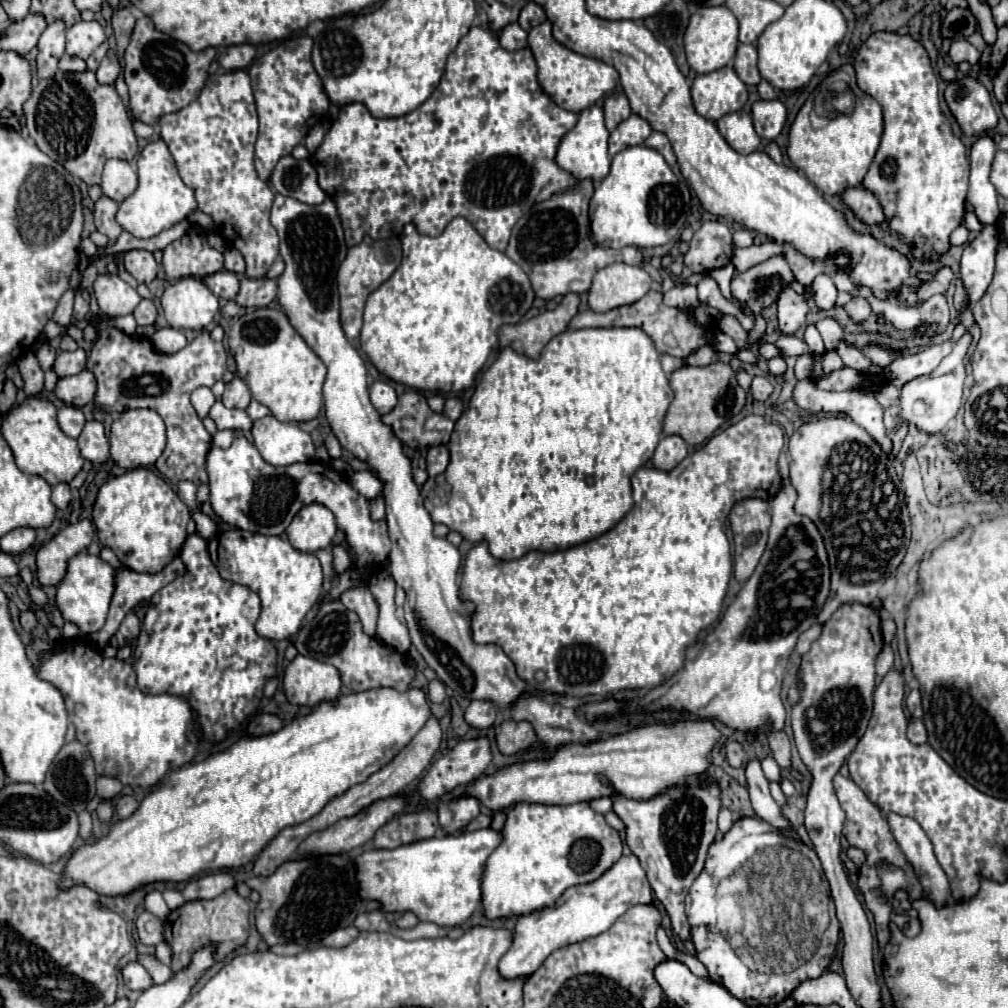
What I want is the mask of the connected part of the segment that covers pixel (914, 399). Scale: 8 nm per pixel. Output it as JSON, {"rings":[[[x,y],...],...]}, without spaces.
{"rings":[[[963,335],[953,351],[941,361],[941,365],[931,371],[929,375],[921,375],[915,377],[911,381],[907,381],[901,387],[901,395],[899,395],[899,415],[897,415],[897,427],[901,425],[915,425],[919,431],[925,431],[929,435],[939,433],[959,411],[961,407],[961,395],[963,395],[963,381],[965,381],[965,355],[967,349],[971,345],[971,337]]]}

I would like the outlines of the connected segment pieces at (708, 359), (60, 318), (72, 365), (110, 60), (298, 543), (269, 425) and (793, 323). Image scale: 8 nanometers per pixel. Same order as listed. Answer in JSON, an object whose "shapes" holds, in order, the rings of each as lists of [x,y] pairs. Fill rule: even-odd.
{"shapes":[[[[710,346],[701,347],[697,353],[693,353],[693,355],[689,355],[685,361],[687,361],[687,365],[709,365],[709,363],[713,363],[715,361],[716,351]]],[[[65,291],[57,309],[55,309],[55,315],[53,315],[53,321],[67,327],[71,325],[71,315],[73,315],[73,291]]],[[[77,349],[77,351],[61,351],[55,359],[53,365],[55,373],[63,379],[63,377],[71,377],[77,375],[85,369],[85,351]]],[[[109,49],[105,59],[101,61],[101,65],[97,69],[97,81],[105,83],[105,85],[111,85],[111,83],[117,81],[119,71],[121,71],[121,65],[119,65],[117,53],[115,53],[115,49]]],[[[319,503],[303,507],[287,527],[289,541],[301,553],[315,553],[331,547],[335,533],[335,515]]],[[[267,415],[257,419],[251,431],[255,447],[271,465],[293,465],[315,459],[311,435],[305,433],[297,423],[281,423]]],[[[785,287],[777,297],[779,307],[779,327],[783,333],[795,333],[799,327],[805,325],[805,315],[809,311],[807,301],[797,295],[791,287]]]]}

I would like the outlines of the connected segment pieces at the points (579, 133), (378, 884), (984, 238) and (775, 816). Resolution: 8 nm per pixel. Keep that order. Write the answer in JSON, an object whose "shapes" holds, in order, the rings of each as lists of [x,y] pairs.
{"shapes":[[[[591,105],[579,113],[577,125],[561,139],[559,149],[557,149],[557,163],[561,169],[569,171],[577,179],[593,179],[601,181],[609,173],[611,157],[607,153],[607,139],[609,131],[605,127],[605,115],[599,105]]],[[[479,829],[471,833],[457,833],[445,837],[431,837],[395,849],[371,849],[355,857],[357,881],[363,901],[377,901],[383,913],[411,911],[419,921],[429,921],[439,927],[455,927],[465,923],[471,913],[481,905],[481,871],[487,857],[501,843],[501,833],[493,829]]],[[[993,225],[983,227],[981,233],[971,243],[965,245],[961,257],[961,267],[963,267],[961,279],[971,305],[985,295],[993,279],[995,247],[997,247],[997,229]]],[[[757,759],[747,761],[745,779],[747,779],[747,789],[749,789],[749,797],[751,797],[751,805],[753,805],[755,813],[761,819],[765,819],[767,823],[771,823],[773,827],[783,829],[787,835],[791,835],[793,829],[789,827],[789,821],[779,813],[779,805],[773,801],[773,797],[769,793],[767,779],[765,779]]]]}

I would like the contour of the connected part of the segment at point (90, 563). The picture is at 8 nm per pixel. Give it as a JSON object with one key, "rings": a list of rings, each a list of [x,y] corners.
{"rings":[[[87,551],[69,559],[69,567],[57,587],[57,599],[55,599],[65,621],[75,623],[87,635],[99,631],[107,619],[107,609],[109,609],[109,601],[111,601],[113,585],[115,585],[113,575],[115,575],[113,567],[107,561]]]}

